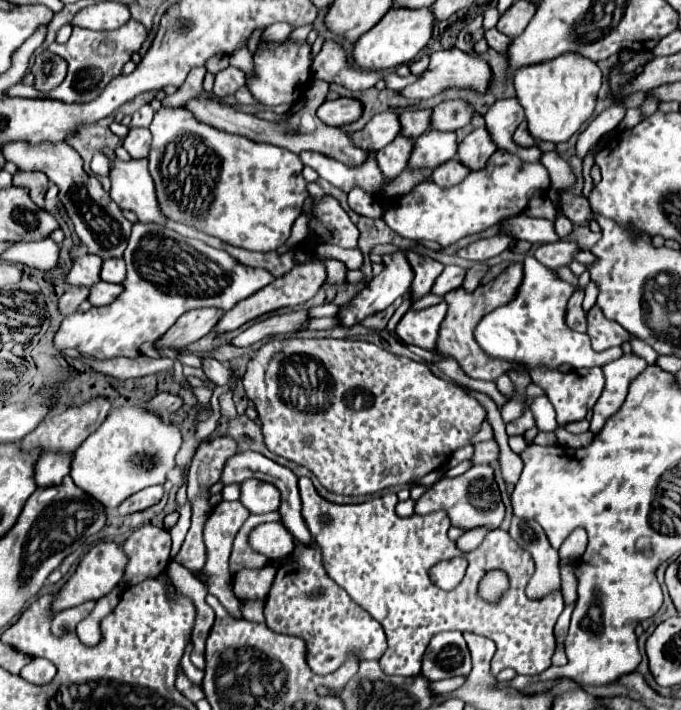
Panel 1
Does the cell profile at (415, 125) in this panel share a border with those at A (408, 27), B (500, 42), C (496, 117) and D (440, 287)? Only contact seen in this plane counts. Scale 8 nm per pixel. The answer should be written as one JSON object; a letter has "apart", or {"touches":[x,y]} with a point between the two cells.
{"A":"apart","B":"apart","C":"apart","D":"apart"}

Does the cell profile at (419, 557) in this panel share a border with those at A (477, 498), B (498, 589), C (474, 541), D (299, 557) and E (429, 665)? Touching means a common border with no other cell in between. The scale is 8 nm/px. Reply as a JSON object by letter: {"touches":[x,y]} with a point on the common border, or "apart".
{"A":{"touches":[435,511]},"B":{"touches":[482,578]},"C":{"touches":[474,548]},"D":{"touches":[353,599]},"E":{"touches":[430,640]}}

